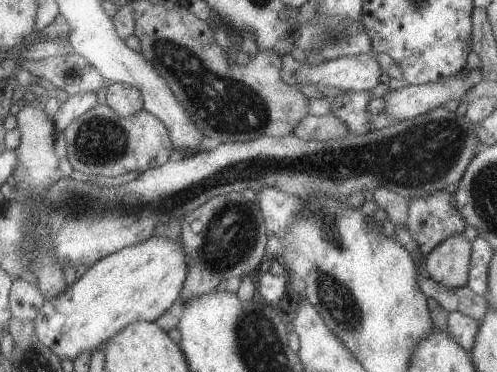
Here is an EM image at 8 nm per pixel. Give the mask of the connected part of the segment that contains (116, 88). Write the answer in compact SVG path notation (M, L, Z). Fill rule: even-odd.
M109 83L105 97L106 104L121 116L131 117L144 109L141 91L125 83Z

